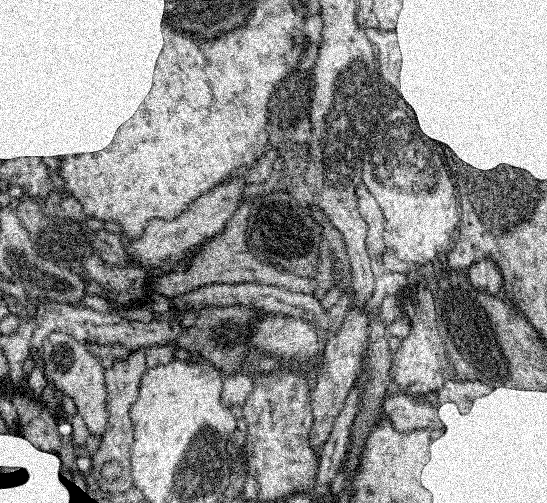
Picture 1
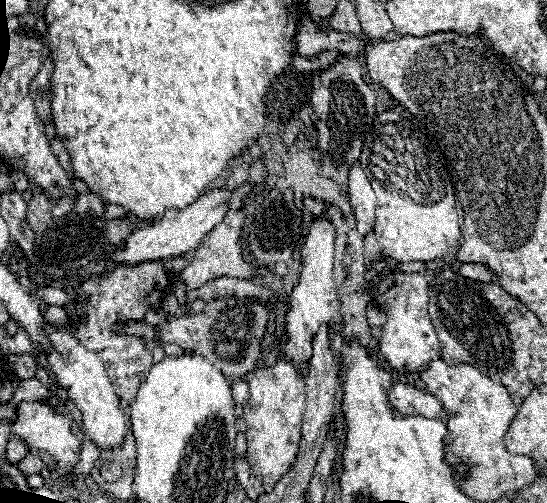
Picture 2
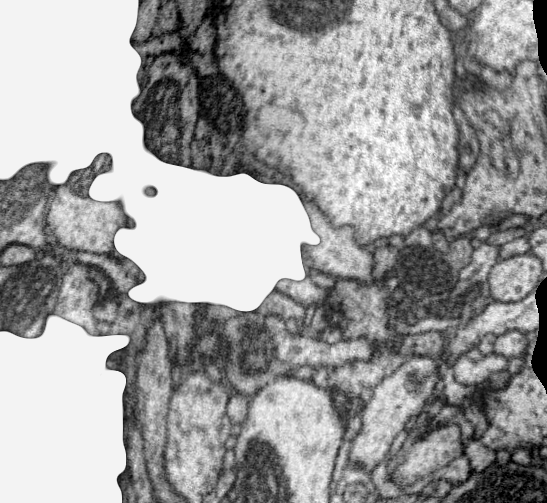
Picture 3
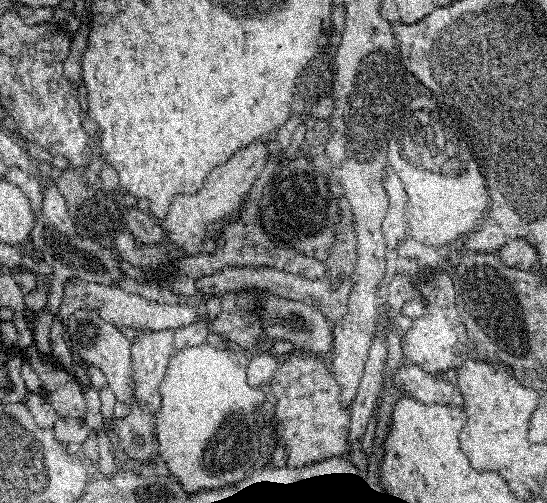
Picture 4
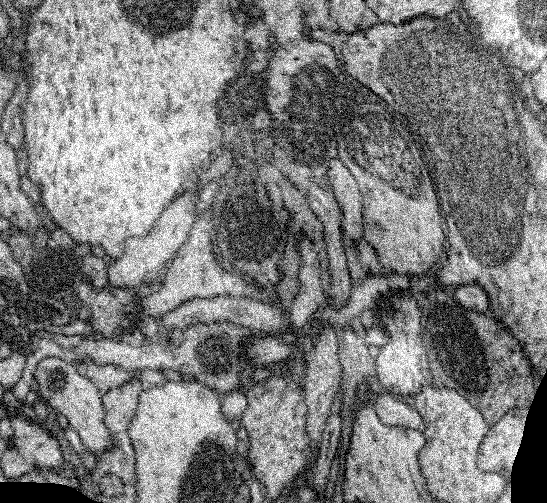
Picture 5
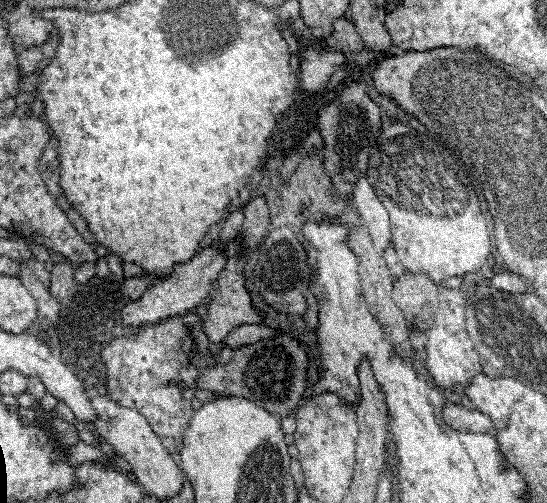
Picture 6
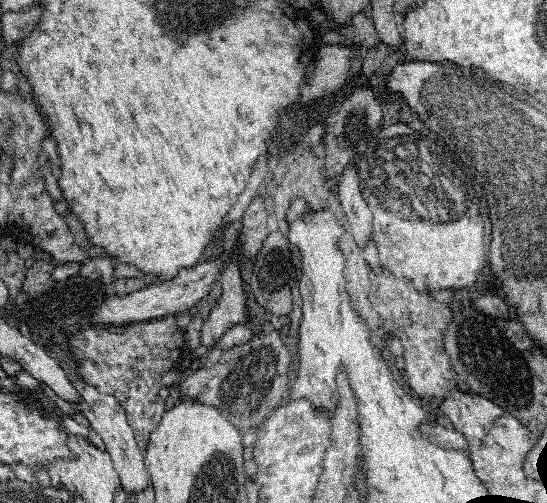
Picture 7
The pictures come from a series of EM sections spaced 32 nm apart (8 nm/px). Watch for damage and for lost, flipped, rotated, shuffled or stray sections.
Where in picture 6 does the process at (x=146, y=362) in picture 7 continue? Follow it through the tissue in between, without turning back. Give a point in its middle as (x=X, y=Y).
(x=143, y=374)

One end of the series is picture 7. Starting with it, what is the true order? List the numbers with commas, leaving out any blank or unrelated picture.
7, 6, 2, 3, 5, 1, 4

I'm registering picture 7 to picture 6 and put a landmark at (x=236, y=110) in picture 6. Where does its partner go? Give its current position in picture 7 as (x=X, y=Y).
(x=232, y=101)

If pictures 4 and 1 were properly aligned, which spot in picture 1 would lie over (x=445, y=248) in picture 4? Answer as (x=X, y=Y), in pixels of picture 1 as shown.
(x=424, y=266)

